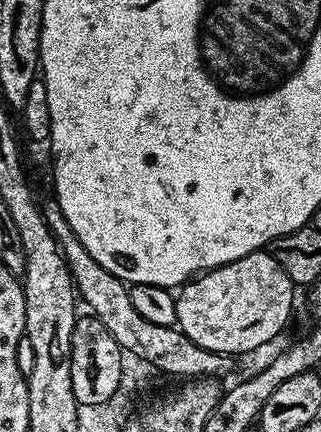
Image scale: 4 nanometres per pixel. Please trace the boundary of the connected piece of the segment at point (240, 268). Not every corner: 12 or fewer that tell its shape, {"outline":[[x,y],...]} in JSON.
{"outline":[[265,249],[185,283],[177,327],[239,356],[286,326],[294,281]]}

